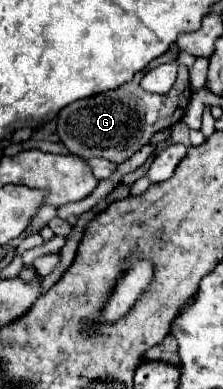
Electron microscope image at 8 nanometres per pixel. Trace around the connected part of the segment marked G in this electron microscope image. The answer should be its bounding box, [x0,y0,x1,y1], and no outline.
[57,66,191,164]

